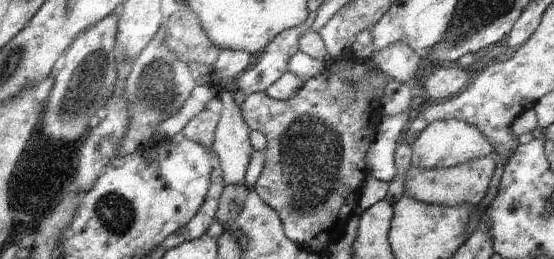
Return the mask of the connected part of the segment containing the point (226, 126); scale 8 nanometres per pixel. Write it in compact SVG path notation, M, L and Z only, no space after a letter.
M223 91L219 98L223 109L214 133L212 152L219 157L224 184L245 185L245 173L254 152L249 140L251 129L243 119L233 92Z

